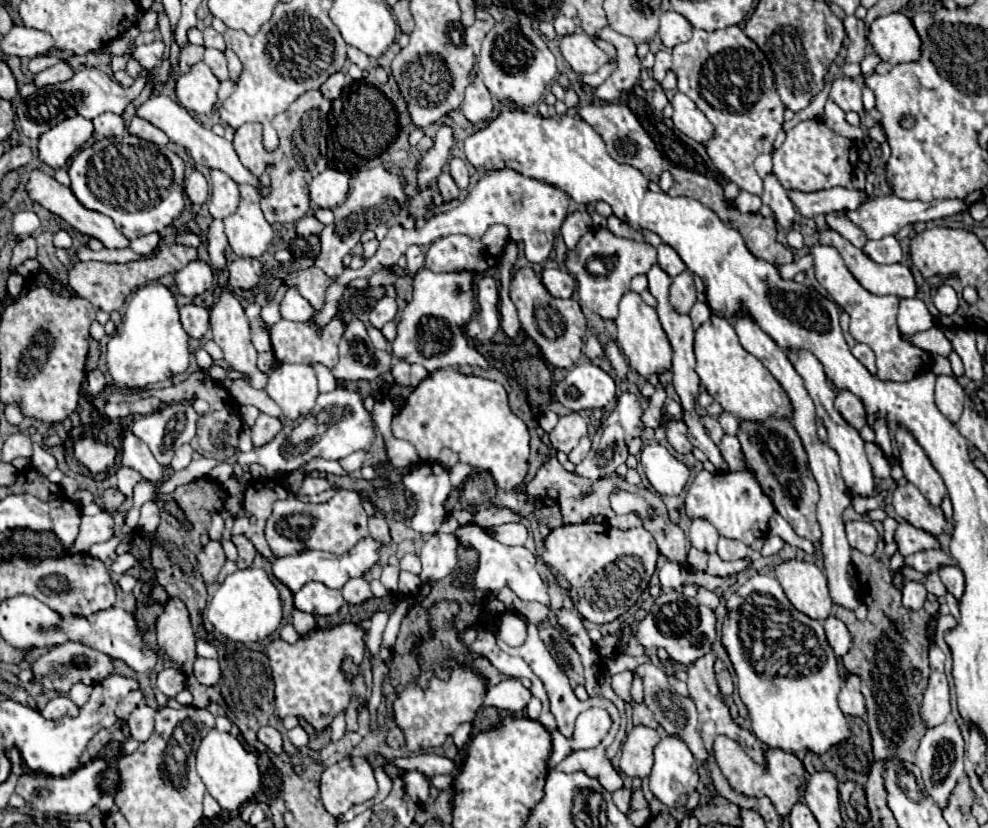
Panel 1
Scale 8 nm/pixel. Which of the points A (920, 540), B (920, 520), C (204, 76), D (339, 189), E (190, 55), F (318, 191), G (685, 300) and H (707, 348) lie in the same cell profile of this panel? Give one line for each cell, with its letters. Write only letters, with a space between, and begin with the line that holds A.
A
B
C
D F
E
G
H

